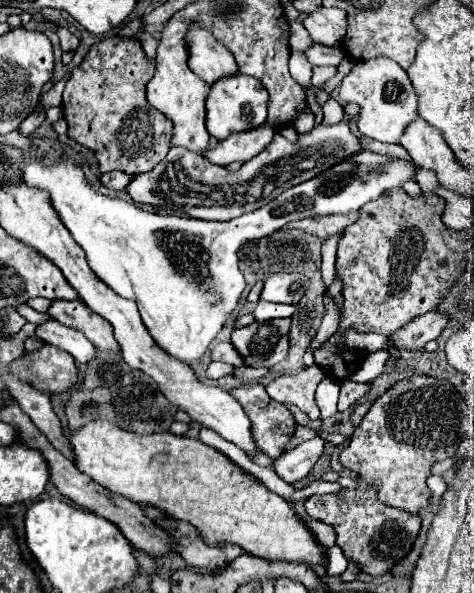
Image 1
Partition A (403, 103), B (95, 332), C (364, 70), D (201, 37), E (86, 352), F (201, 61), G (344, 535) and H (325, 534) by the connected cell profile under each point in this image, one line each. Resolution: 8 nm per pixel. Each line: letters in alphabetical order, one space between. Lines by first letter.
A C
B
D F
E
G
H

